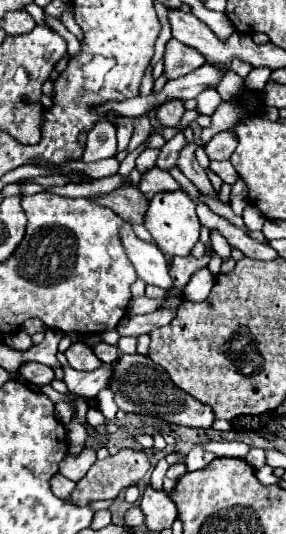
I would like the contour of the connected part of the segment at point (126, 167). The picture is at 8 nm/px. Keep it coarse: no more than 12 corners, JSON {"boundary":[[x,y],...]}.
{"boundary":[[149,138],[121,161],[119,175],[127,177],[135,159],[147,148]]}

